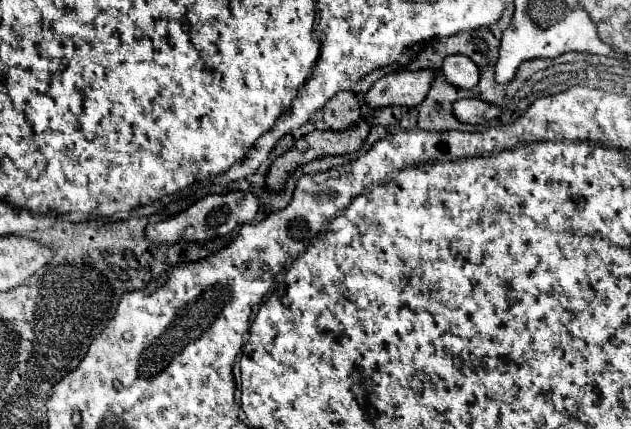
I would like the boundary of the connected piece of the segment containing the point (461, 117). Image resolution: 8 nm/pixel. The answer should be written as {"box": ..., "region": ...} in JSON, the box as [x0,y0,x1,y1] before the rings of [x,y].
{"box":[453,98,499,124],"region":[[[467,98],[467,100],[457,100],[453,104],[453,114],[459,122],[465,124],[483,124],[499,116],[499,108],[487,102],[481,102],[477,98]]]}

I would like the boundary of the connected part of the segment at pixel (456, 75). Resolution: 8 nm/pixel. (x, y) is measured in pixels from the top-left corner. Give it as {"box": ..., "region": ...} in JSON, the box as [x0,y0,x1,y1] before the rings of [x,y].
{"box":[443,54,479,88],"region":[[[455,54],[445,58],[443,62],[443,76],[455,88],[473,88],[479,82],[479,68],[475,62],[463,54]]]}

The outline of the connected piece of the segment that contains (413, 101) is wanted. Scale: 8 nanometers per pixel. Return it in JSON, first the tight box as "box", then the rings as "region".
{"box":[365,70,433,108],"region":[[[433,70],[393,72],[377,80],[365,94],[369,108],[385,106],[419,106],[431,86]]]}

